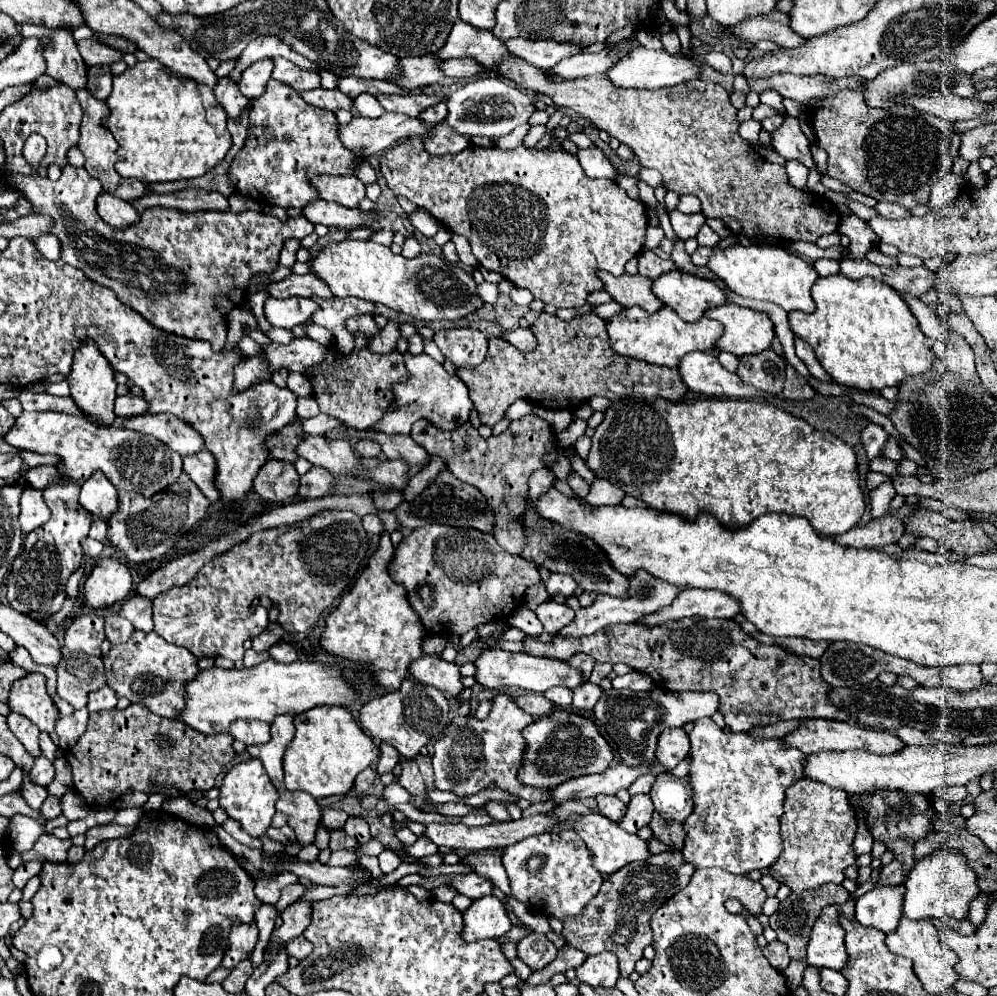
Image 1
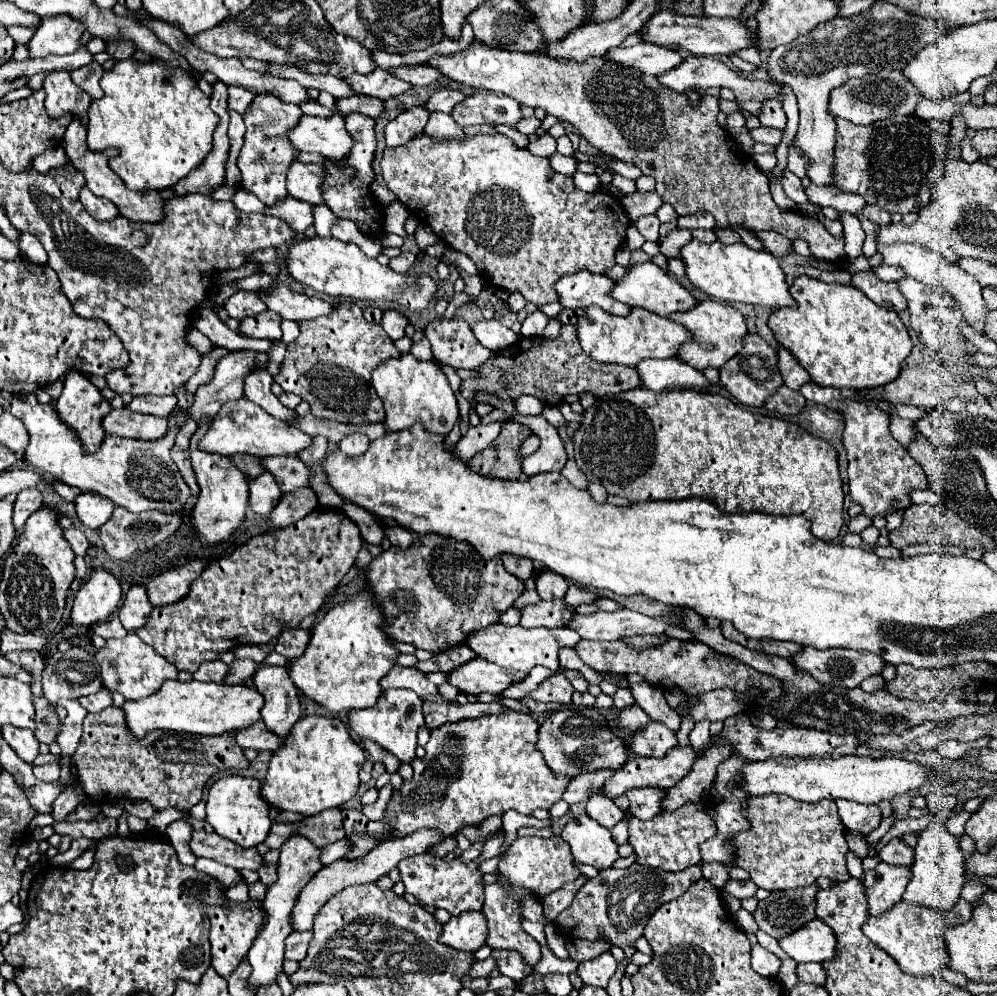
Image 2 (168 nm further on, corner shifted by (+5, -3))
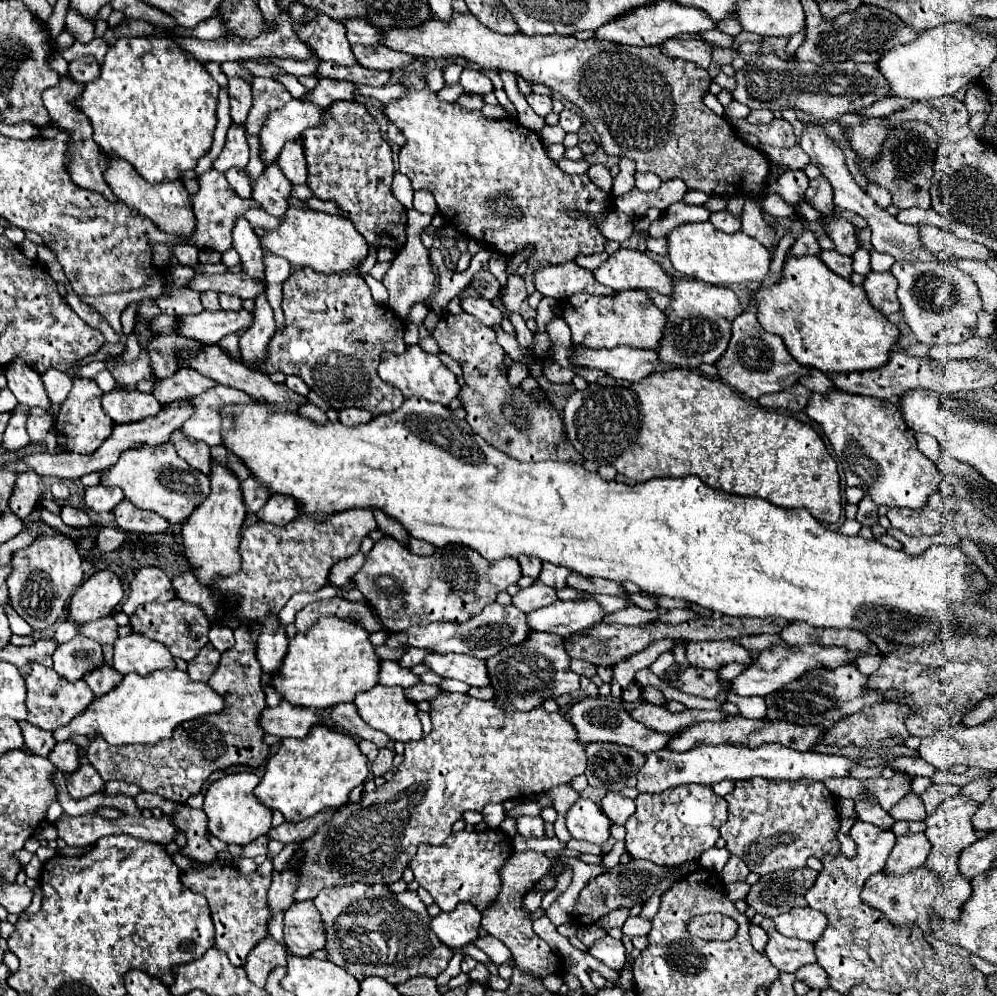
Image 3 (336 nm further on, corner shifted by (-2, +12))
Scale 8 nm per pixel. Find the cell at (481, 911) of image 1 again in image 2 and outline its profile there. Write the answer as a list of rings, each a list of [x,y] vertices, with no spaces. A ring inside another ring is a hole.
[[[464,912],[460,916],[450,918],[442,926],[440,944],[448,944],[454,950],[462,952],[476,952],[484,946],[488,934],[488,926],[482,912]]]

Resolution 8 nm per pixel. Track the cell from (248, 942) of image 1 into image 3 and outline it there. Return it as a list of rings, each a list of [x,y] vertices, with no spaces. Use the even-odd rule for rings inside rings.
[[[213,859],[207,869],[201,871],[183,871],[181,881],[187,889],[203,893],[209,901],[213,925],[215,925],[215,947],[225,951],[233,965],[243,965],[249,951],[261,941],[267,933],[267,889],[271,877],[261,877],[259,873],[241,875],[233,861]]]

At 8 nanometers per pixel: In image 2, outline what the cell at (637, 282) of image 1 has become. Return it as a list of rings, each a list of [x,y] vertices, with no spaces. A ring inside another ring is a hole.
[[[576,272],[572,276],[562,276],[556,284],[556,296],[562,308],[586,308],[586,306],[600,306],[610,314],[628,314],[630,308],[626,304],[620,304],[608,296],[608,288],[612,288],[614,280],[592,274],[592,272]]]

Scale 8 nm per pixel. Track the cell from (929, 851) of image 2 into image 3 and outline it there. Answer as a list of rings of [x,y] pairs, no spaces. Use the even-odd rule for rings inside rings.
[[[955,795],[955,797],[951,797],[951,799],[945,799],[945,801],[937,807],[937,811],[925,819],[925,823],[927,823],[925,837],[927,837],[929,843],[931,843],[931,853],[929,853],[929,857],[927,857],[927,861],[925,861],[925,869],[933,871],[939,879],[945,879],[945,881],[947,881],[949,877],[959,875],[959,867],[957,867],[959,853],[961,853],[965,847],[969,847],[971,843],[977,841],[975,829],[973,829],[973,825],[971,825],[971,817],[975,815],[977,807],[979,807],[979,805],[977,805],[975,801],[969,801],[969,799],[963,797],[963,795]]]

